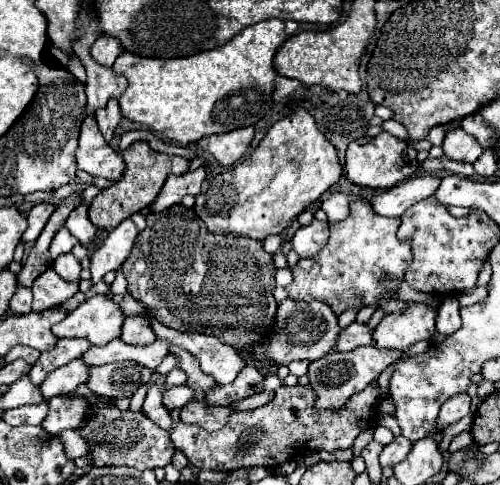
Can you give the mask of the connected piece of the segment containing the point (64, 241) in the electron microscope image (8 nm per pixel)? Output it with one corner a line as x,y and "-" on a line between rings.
67,229
57,231
55,237
53,237
53,241
51,241
51,247
49,247
49,251
51,251
51,259
57,259
57,257
63,255
63,253
69,253
71,247
73,247
75,243
77,243
77,239
75,239
73,235
69,235

